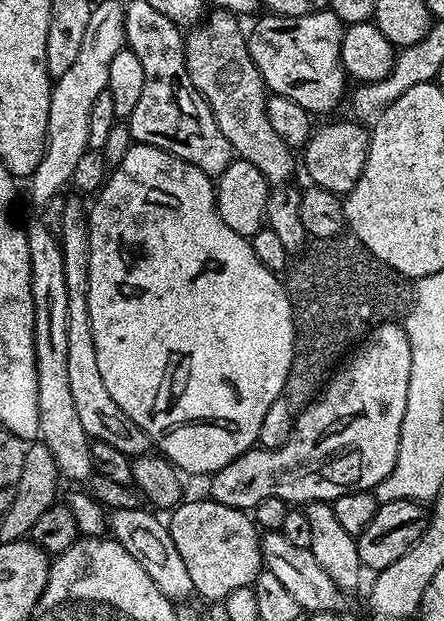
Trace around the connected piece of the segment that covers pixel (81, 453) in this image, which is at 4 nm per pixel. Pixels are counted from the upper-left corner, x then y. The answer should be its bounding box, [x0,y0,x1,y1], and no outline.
[25,223,94,482]

